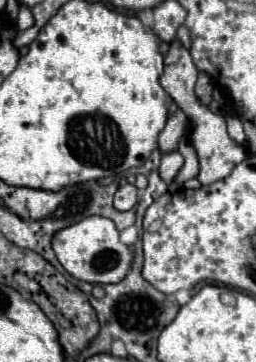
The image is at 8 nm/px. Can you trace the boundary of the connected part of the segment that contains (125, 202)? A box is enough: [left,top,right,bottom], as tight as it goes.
[114,183,138,211]

